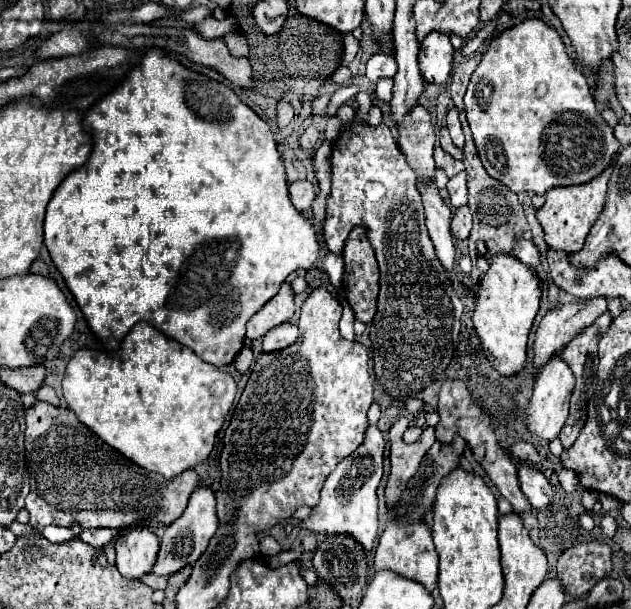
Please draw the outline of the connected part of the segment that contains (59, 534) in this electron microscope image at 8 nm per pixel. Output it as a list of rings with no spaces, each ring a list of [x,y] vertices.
[[[48,526],[46,530],[42,530],[42,536],[48,538],[50,542],[54,544],[60,544],[60,542],[68,542],[72,540],[72,534],[68,528],[60,528],[60,526]]]

